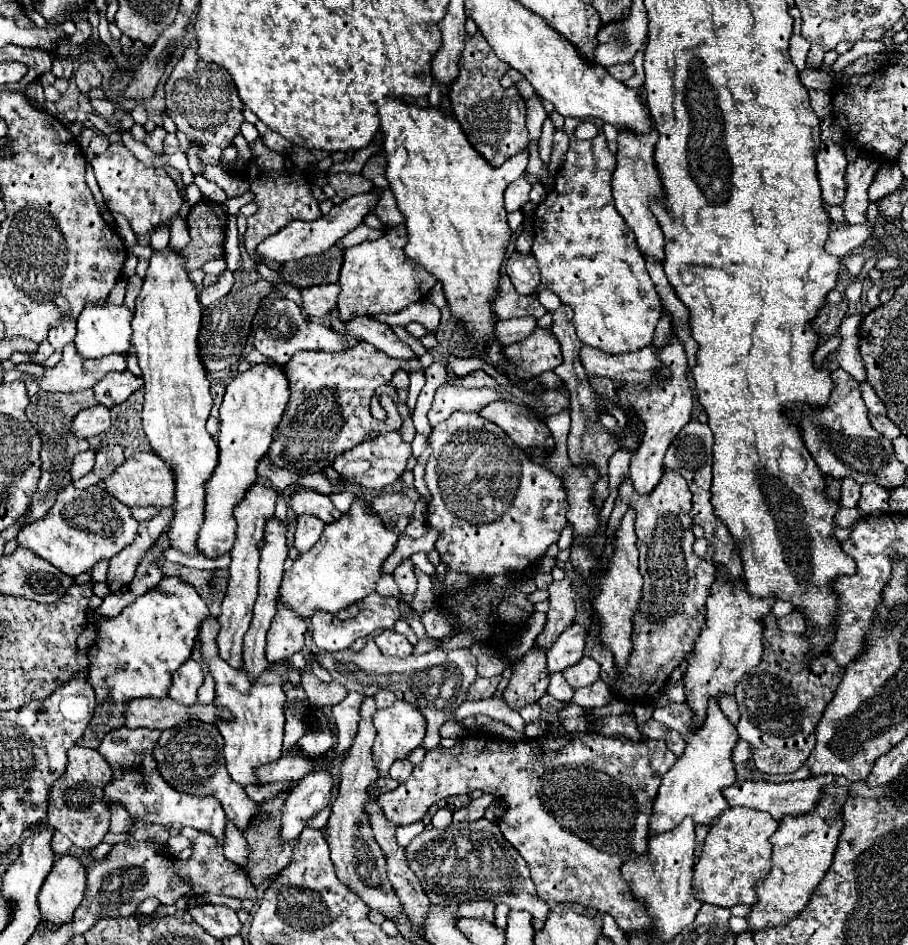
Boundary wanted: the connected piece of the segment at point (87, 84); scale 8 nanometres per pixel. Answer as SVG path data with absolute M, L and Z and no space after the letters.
M83 60L81 66L75 70L73 80L79 86L79 90L85 94L89 88L95 88L101 84L101 72L89 60Z

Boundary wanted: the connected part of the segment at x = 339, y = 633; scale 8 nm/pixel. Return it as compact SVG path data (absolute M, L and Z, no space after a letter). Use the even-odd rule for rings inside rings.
M377 592L369 594L367 598L361 600L361 610L355 618L349 618L349 620L339 620L337 614L329 614L329 612L323 612L323 610L317 610L313 616L311 616L311 636L313 636L313 642L317 644L317 648L321 650L327 650L327 652L335 652L335 650L345 650L349 648L357 638L363 638L371 632L375 632L377 628L393 628L395 620L399 618L399 610L397 610L397 602L399 600L405 600L409 602L411 598L409 596L397 596L397 598L383 598L379 596Z

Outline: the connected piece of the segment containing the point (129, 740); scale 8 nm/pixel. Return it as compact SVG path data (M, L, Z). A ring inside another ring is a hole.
M122 726L113 729L105 735L101 746L97 748L99 754L111 764L113 768L113 780L105 786L105 796L109 798L109 806L121 804L131 816L143 822L169 826L179 822L181 826L191 826L197 830L211 832L219 842L223 842L223 828L225 828L225 812L213 796L193 796L193 794L181 794L175 788L171 788L165 778L157 770L157 762L153 756L155 744L159 740L159 730L137 728L130 730Z

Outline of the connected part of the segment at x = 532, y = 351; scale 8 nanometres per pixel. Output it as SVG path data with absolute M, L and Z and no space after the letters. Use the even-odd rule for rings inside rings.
M535 328L535 332L527 340L507 346L505 356L509 356L517 366L517 376L525 380L535 378L541 372L555 370L563 362L559 342L547 328Z

